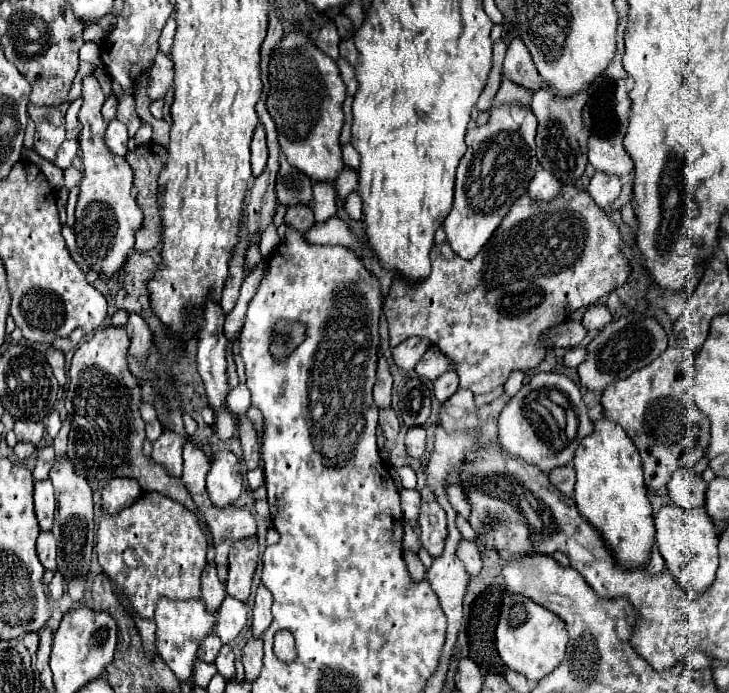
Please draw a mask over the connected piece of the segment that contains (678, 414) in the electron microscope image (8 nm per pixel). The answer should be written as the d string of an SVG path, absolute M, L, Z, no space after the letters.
M668 347L648 367L642 367L630 377L620 379L604 389L604 413L618 421L638 447L648 489L666 487L678 467L692 467L706 455L710 429L706 415L702 415L692 395L688 395L692 383L692 353L682 347Z

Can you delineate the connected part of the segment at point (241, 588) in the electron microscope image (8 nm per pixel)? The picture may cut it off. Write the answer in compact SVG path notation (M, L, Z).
M256 537L234 543L230 551L230 571L226 579L226 593L238 601L248 601L254 571L258 565L258 541Z

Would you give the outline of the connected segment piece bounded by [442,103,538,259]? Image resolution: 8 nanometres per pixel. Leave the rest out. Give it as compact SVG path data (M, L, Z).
M504 105L504 107L492 107L490 109L490 121L486 125L480 125L476 129L470 129L466 133L466 153L458 165L456 171L456 187L454 187L454 207L450 215L444 219L442 227L446 231L448 243L454 249L456 255L462 259L472 259L484 243L492 237L492 233L498 229L506 213L510 211L512 203L526 193L528 183L532 181L538 161L536 161L536 119L526 105Z

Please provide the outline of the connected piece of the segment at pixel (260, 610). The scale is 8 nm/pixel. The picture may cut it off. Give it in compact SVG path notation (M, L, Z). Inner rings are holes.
M264 583L258 585L254 607L252 607L252 633L254 637L262 637L266 627L270 625L270 605L272 605L272 595L264 587Z

